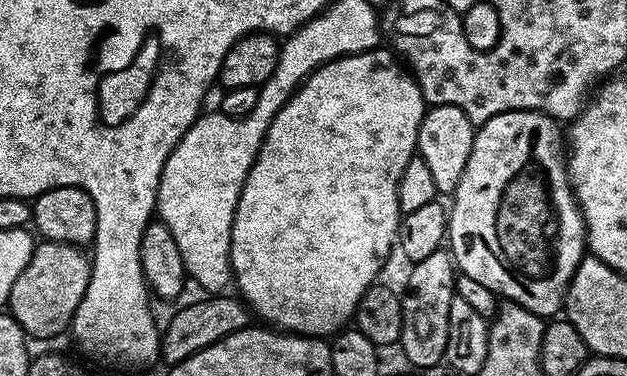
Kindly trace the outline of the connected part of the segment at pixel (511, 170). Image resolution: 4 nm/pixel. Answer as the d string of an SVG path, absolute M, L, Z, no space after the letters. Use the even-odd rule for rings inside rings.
M512 110L511 112L503 112L499 116L491 116L491 120L482 122L476 127L473 143L471 144L471 156L467 156L467 168L463 168L463 176L451 195L453 206L448 207L447 249L453 255L456 269L464 277L483 284L483 288L487 288L495 296L500 296L505 302L514 302L523 308L527 308L532 314L542 316L553 314L556 310L558 313L564 307L565 293L569 287L571 276L575 272L575 268L579 268L581 259L586 257L587 254L585 221L581 215L581 210L577 206L577 197L573 195L573 190L569 186L566 158L567 150L563 145L562 127L550 114L543 114L540 110Z

